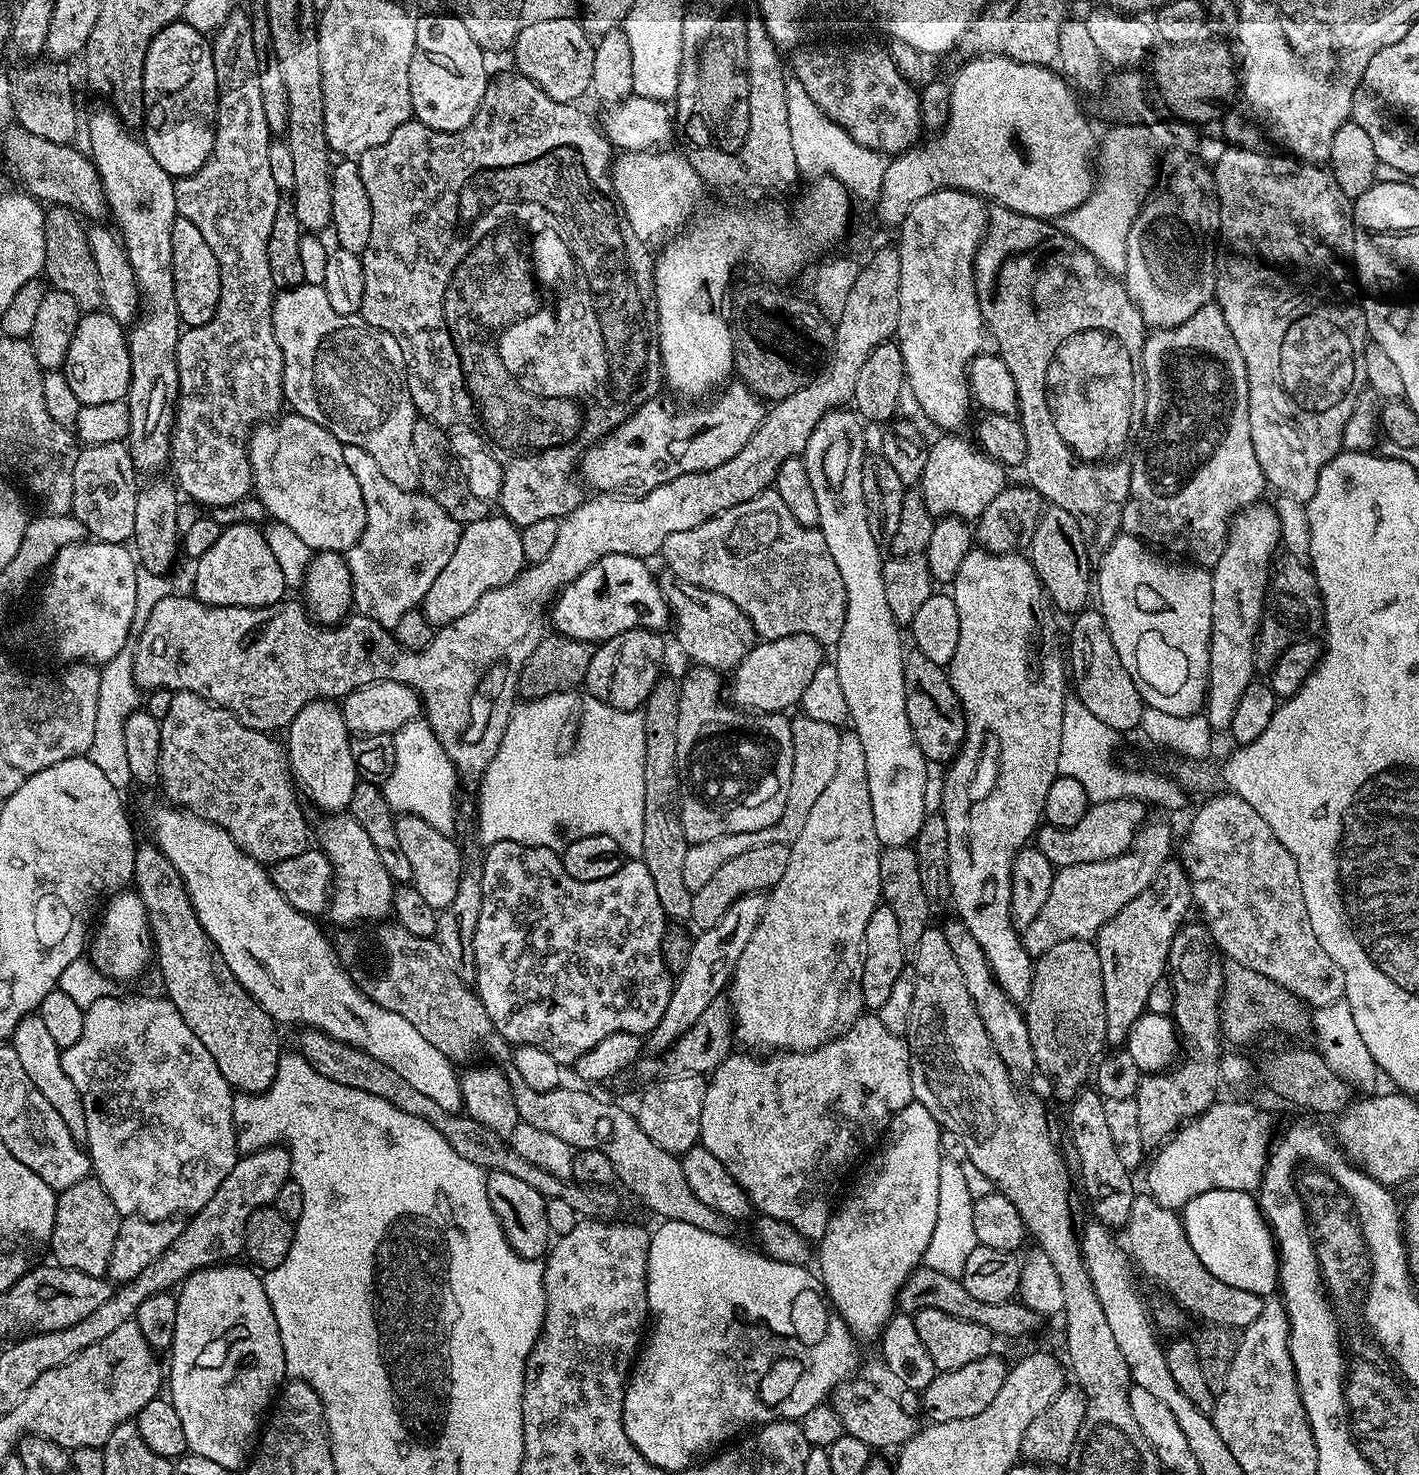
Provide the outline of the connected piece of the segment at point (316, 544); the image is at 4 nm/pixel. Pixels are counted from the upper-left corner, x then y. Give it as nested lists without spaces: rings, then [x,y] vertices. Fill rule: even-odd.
[[[287,415],[257,424],[248,437],[254,496],[260,499],[261,506],[272,515],[269,517],[275,523],[290,526],[290,530],[294,530],[294,534],[298,534],[298,538],[317,553],[347,553],[358,538],[362,538],[362,530],[366,526],[366,502],[362,502],[358,478],[350,474],[350,466],[346,466],[346,458],[342,458],[344,445],[330,434],[330,430],[318,426],[318,422],[310,422],[310,418],[305,416]]]

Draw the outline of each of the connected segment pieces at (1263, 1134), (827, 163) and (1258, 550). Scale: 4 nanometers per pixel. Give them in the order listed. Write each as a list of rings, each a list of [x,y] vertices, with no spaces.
[[[1223,1100],[1177,1128],[1153,1155],[1157,1156],[1147,1161],[1147,1195],[1162,1206],[1180,1210],[1192,1198],[1215,1188],[1252,1194],[1264,1183],[1264,1167],[1268,1165],[1270,1151],[1268,1116],[1252,1104],[1231,1104]]]
[[[795,78],[786,86],[786,115],[790,117],[790,142],[794,146],[796,167],[811,178],[831,178],[844,185],[853,197],[874,202],[882,190],[882,178],[888,169],[888,160],[866,146],[860,146],[846,134],[842,126],[832,121],[821,108],[814,104],[814,98],[806,94],[806,86]]]
[[[1264,503],[1252,504],[1232,517],[1232,522],[1228,525],[1226,550],[1222,550],[1222,558],[1218,558],[1216,567],[1211,569],[1210,670],[1208,697],[1204,700],[1202,715],[1217,733],[1227,733],[1231,729],[1234,709],[1246,686],[1253,684],[1255,676],[1252,675],[1258,672],[1256,637],[1260,635],[1260,620],[1264,617],[1270,573],[1277,559],[1276,548],[1281,547],[1276,509],[1271,503]]]

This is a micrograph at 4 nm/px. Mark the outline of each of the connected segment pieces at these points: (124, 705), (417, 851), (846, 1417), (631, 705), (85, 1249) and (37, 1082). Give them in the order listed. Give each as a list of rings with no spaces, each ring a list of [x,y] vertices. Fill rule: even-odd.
[[[133,643],[124,644],[122,650],[100,668],[100,689],[98,691],[97,720],[88,760],[94,762],[98,770],[109,779],[115,788],[124,790],[133,783],[130,766],[127,765],[126,748],[123,745],[125,718],[137,711],[142,704],[142,692],[133,678]]]
[[[396,816],[396,829],[398,842],[410,862],[412,871],[412,887],[422,894],[422,898],[431,908],[437,910],[450,906],[454,902],[454,894],[458,894],[458,882],[464,873],[465,853],[460,853],[460,848],[451,839],[449,833],[434,830],[422,818],[417,816]]]
[[[859,1378],[843,1380],[832,1391],[830,1403],[834,1414],[838,1414],[842,1421],[845,1433],[866,1442],[866,1446],[873,1450],[899,1449],[901,1444],[905,1444],[918,1431],[917,1417],[906,1414],[906,1410],[902,1410],[900,1401],[895,1395],[887,1396],[878,1385],[871,1384],[868,1380]]]
[[[635,628],[603,641],[593,651],[590,670],[586,670],[584,684],[588,693],[623,712],[643,709],[662,676],[660,663],[664,660],[664,640],[660,636],[663,635],[659,631],[650,628]]]
[[[94,1178],[74,1182],[56,1198],[54,1230],[50,1253],[57,1265],[82,1274],[104,1276],[108,1271],[110,1254],[114,1250],[114,1238],[118,1238],[118,1226],[121,1222],[119,1210],[110,1202],[110,1194]]]
[[[39,1014],[27,1016],[18,1022],[14,1034],[10,1037],[10,1046],[14,1054],[18,1054],[30,1082],[34,1082],[34,1087],[42,1094],[42,1098],[46,1098],[46,1102],[50,1102],[50,1106],[58,1110],[62,1122],[66,1122],[66,1130],[70,1130],[77,1142],[86,1141],[86,1112],[82,1110],[82,1098],[78,1098],[78,1089],[74,1087],[74,1082],[70,1082],[66,1070],[62,1070],[62,1049],[55,1044],[52,1035],[49,1035]]]

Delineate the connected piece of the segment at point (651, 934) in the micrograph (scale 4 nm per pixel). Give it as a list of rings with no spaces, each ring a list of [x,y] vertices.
[[[498,842],[487,845],[485,852],[488,853],[482,856],[482,914],[478,914],[478,926],[474,930],[474,991],[480,997],[482,1006],[486,1006],[486,1014],[490,1014],[490,1022],[495,1026],[497,1034],[509,1045],[538,1046],[538,1050],[546,1050],[554,1062],[561,1066],[572,1066],[578,1058],[582,1058],[582,1054],[586,1054],[586,1050],[594,1050],[594,1046],[598,1046],[598,1042],[610,1034],[629,1032],[644,1036],[655,1030],[658,1022],[662,1022],[662,1014],[666,1014],[666,1002],[670,1002],[674,976],[664,965],[660,949],[666,917],[662,902],[658,902],[658,893],[654,891],[650,870],[646,870],[643,859],[625,859],[624,865],[614,870],[610,878],[598,878],[598,882],[578,882],[578,878],[570,878],[570,874],[566,874],[563,859],[550,848],[535,848],[518,842]]]

